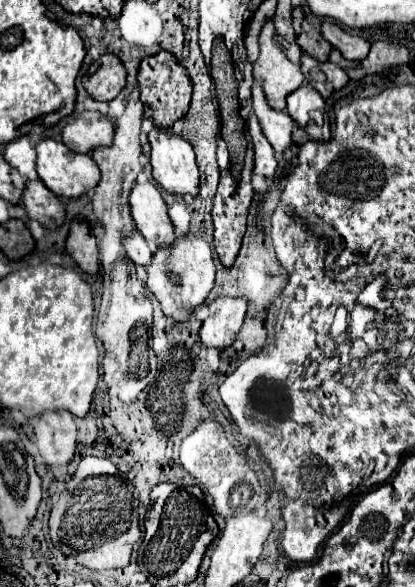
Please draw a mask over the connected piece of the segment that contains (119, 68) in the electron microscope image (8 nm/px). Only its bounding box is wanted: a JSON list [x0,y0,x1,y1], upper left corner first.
[83,54,127,102]

